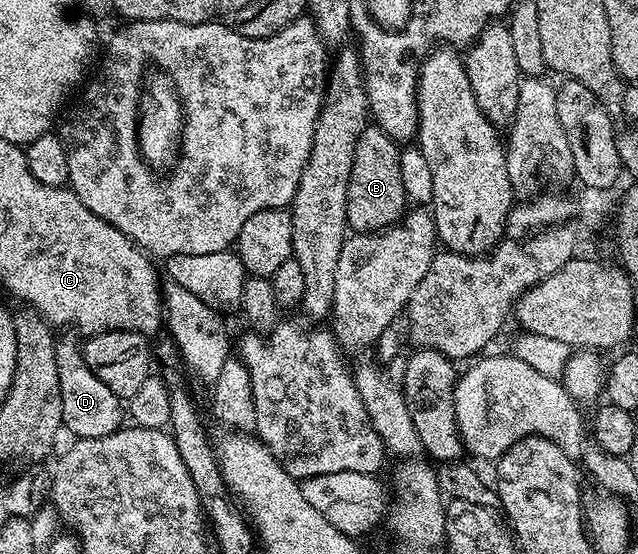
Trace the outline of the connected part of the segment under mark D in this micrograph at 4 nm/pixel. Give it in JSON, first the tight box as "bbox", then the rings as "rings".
{"bbox":[56,339,126,440],"rings":[[[57,339],[56,357],[58,358],[58,386],[62,389],[62,418],[64,428],[72,431],[77,440],[86,438],[102,438],[106,434],[114,434],[126,424],[126,408],[120,397],[103,384],[86,366],[84,349],[72,340]]]}

